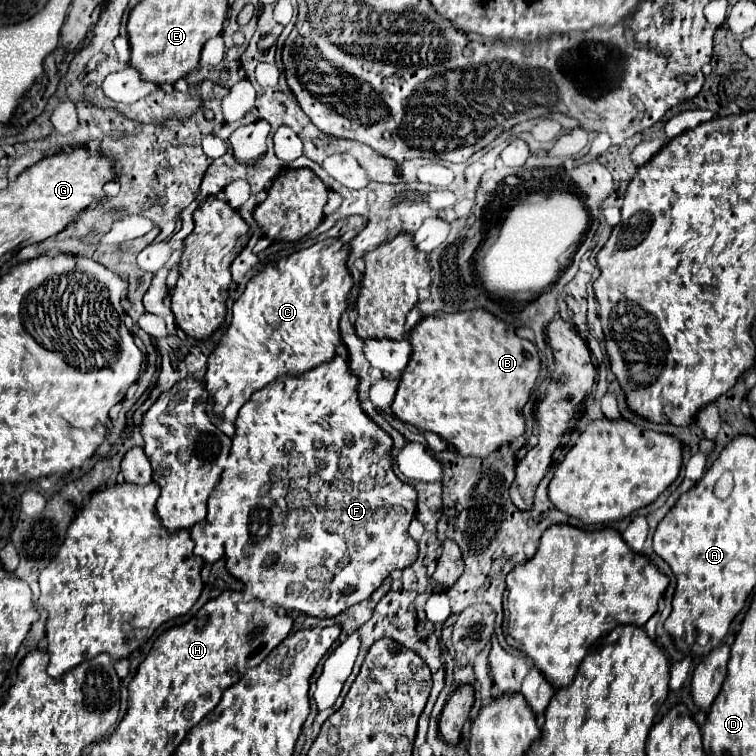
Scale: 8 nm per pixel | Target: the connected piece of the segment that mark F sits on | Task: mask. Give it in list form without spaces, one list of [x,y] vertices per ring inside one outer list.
[[[335,357],[329,363],[323,363],[315,369],[311,369],[305,375],[299,377],[285,377],[269,387],[263,387],[257,391],[239,411],[235,421],[235,435],[233,435],[233,447],[227,459],[227,465],[223,469],[223,475],[219,477],[217,487],[211,491],[207,501],[207,521],[219,521],[225,529],[225,567],[227,571],[239,579],[247,591],[251,591],[251,597],[261,601],[265,607],[271,609],[285,609],[285,611],[299,611],[311,617],[333,617],[343,613],[345,609],[353,607],[355,603],[365,601],[381,583],[385,577],[391,575],[395,569],[405,569],[417,559],[417,541],[411,539],[407,533],[407,527],[411,519],[415,517],[415,503],[417,493],[411,485],[403,483],[393,473],[391,463],[391,449],[393,441],[391,437],[379,429],[363,411],[357,399],[357,379],[353,379],[347,359]]]

